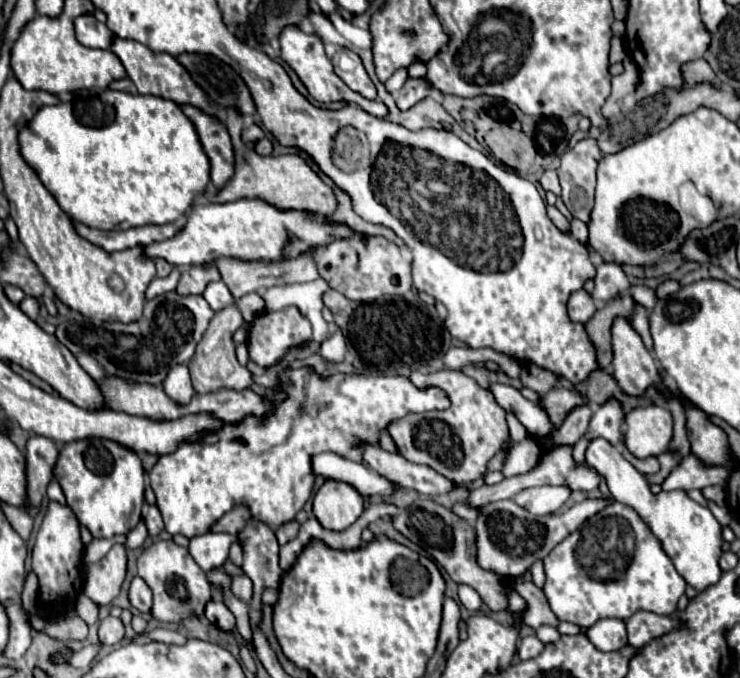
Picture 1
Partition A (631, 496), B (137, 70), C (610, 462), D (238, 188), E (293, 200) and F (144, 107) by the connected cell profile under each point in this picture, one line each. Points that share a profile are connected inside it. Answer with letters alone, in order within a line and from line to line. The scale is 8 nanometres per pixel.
A C
B
D E
F

